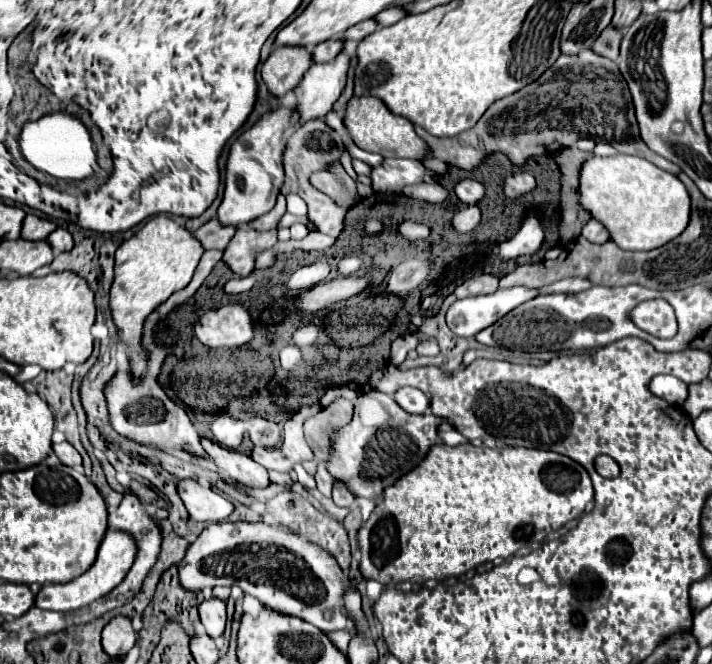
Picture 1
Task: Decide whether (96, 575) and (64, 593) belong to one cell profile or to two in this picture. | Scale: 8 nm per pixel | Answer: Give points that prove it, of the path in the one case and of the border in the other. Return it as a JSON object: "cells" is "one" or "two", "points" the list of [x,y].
{"cells":"one","points":[[80,582]]}

